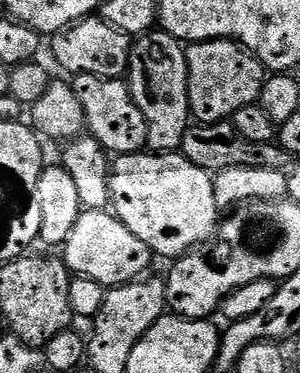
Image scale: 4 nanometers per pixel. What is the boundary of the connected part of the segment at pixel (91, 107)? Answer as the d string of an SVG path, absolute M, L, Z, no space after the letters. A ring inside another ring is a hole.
M76 76L73 87L85 109L87 129L109 154L132 156L147 148L147 123L135 105L131 89L122 79L106 80L100 76Z

